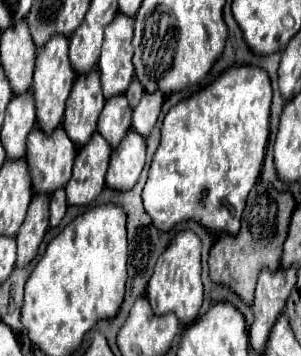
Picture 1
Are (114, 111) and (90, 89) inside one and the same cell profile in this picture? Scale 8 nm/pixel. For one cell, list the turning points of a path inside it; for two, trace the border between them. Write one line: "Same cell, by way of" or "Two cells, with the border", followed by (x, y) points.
Two cells, with the border (98, 131), (98, 119), (100, 118), (101, 112), (103, 111), (106, 101)

